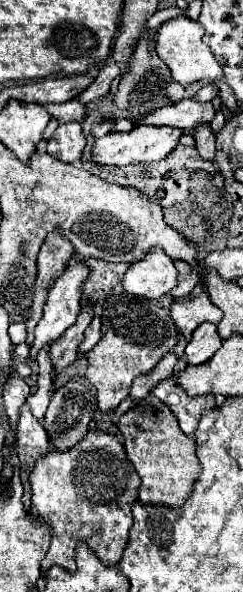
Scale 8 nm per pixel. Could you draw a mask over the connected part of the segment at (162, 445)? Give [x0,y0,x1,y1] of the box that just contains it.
[117,395,201,507]

